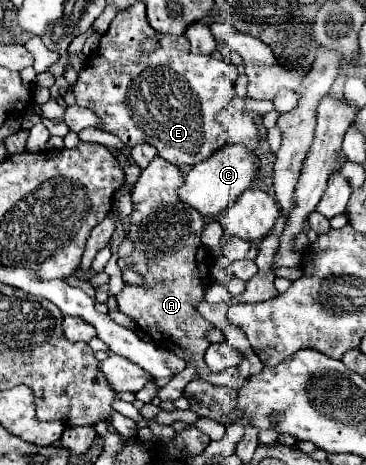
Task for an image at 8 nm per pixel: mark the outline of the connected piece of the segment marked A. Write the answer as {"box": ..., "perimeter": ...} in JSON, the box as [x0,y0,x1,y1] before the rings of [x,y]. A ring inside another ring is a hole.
{"box":[116,156,248,402],"perimeter":[[[158,156],[142,170],[132,190],[134,212],[130,214],[130,238],[134,242],[134,254],[130,260],[118,260],[118,266],[132,268],[142,274],[148,288],[126,284],[126,288],[116,296],[118,310],[134,318],[138,328],[152,336],[154,344],[180,354],[180,358],[186,358],[186,370],[158,390],[157,396],[162,401],[171,402],[183,395],[188,380],[194,378],[194,374],[202,374],[202,378],[210,380],[212,384],[234,390],[240,390],[248,380],[236,367],[218,374],[206,374],[202,356],[210,342],[204,334],[214,326],[194,310],[194,304],[204,298],[204,290],[210,284],[212,258],[206,256],[208,250],[200,242],[200,234],[206,222],[202,222],[202,218],[194,214],[194,210],[184,208],[180,198],[176,196],[176,190],[178,186],[182,186],[182,182],[184,176],[180,168],[174,168],[170,162]]]}

